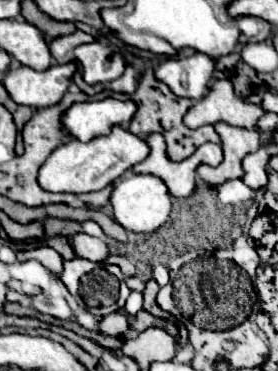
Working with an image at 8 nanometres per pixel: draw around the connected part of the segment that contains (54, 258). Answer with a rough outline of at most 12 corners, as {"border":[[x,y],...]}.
{"border":[[49,246],[17,252],[17,260],[39,260],[61,274],[63,258]]}

